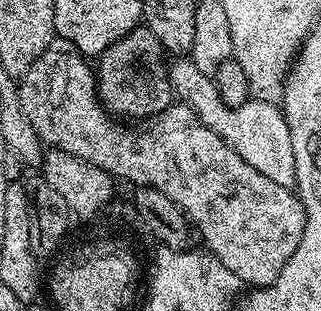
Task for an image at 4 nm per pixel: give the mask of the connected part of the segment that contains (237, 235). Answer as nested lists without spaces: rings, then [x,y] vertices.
[[[54,37],[53,42],[43,52],[43,56],[39,56],[39,60],[35,60],[35,64],[31,64],[31,68],[27,68],[27,72],[20,75],[19,100],[23,104],[23,112],[27,112],[27,120],[31,120],[31,128],[35,128],[35,132],[41,138],[42,143],[46,147],[62,150],[71,156],[79,156],[79,160],[87,160],[91,164],[103,168],[114,179],[120,180],[122,178],[125,182],[134,182],[132,185],[137,188],[150,186],[159,192],[163,192],[163,196],[171,196],[171,200],[175,200],[177,207],[189,219],[192,229],[196,233],[197,230],[201,233],[202,240],[206,242],[204,245],[207,247],[208,253],[214,254],[223,264],[223,268],[229,269],[230,272],[235,272],[237,279],[246,287],[270,286],[279,276],[279,272],[283,272],[287,260],[291,260],[291,256],[295,253],[295,248],[299,248],[299,240],[303,240],[305,205],[301,203],[301,199],[297,197],[293,190],[288,190],[279,184],[274,184],[271,180],[267,180],[267,176],[263,176],[263,172],[255,172],[255,168],[251,168],[251,164],[247,164],[247,160],[243,160],[243,156],[239,156],[222,138],[215,132],[211,132],[211,128],[207,128],[202,124],[197,119],[197,113],[187,105],[174,104],[168,106],[163,112],[159,112],[153,118],[144,119],[140,124],[122,124],[102,106],[100,98],[97,97],[97,75],[91,62],[89,66],[89,62],[90,59],[78,52],[75,44],[71,44],[62,38]]]

